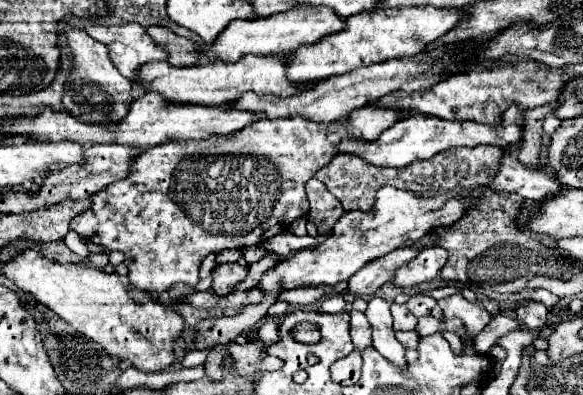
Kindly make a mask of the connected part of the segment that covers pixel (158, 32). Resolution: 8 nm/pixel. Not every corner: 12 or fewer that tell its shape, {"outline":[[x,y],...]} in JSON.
{"outline":[[148,26],[156,46],[174,66],[198,62],[194,44],[164,26]]}

